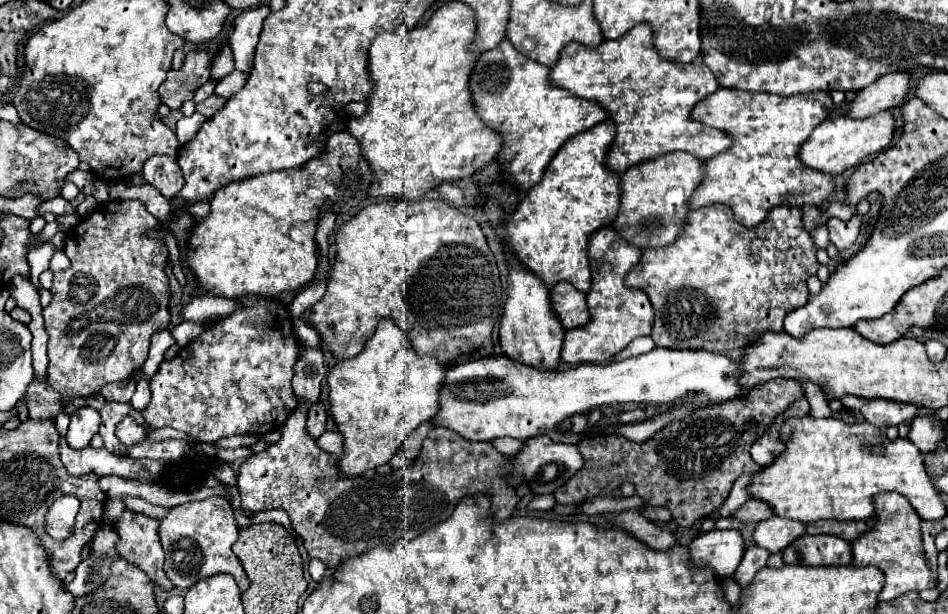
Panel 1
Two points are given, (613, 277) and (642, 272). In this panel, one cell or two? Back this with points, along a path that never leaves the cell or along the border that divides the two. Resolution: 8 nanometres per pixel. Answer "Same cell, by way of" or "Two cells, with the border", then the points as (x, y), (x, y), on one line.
Two cells, with the border (642, 250), (641, 260), (627, 273), (627, 276), (624, 278), (624, 284), (628, 288), (640, 289), (647, 294), (654, 309), (653, 326)

